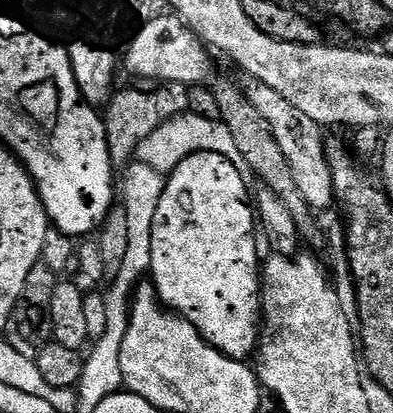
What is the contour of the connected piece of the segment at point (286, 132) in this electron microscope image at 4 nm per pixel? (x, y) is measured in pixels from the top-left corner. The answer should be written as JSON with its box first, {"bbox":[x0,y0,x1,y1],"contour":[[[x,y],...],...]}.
{"bbox":[246,80,336,212],"contour":[[[255,80],[249,81],[246,93],[250,104],[258,108],[260,115],[270,124],[270,132],[274,132],[274,140],[278,140],[278,148],[282,148],[282,156],[290,164],[290,172],[294,172],[294,184],[298,184],[298,192],[308,201],[313,211],[321,212],[328,205],[336,202],[336,189],[328,163],[325,131],[306,112],[294,108],[290,100],[286,100],[274,88],[266,88],[266,84]]]}

